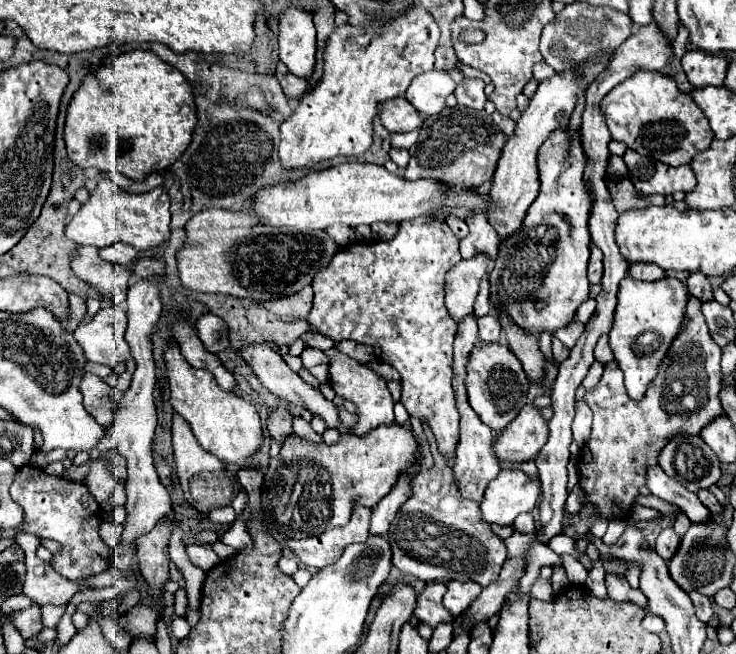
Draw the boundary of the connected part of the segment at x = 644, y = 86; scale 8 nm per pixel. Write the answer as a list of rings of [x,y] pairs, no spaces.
[[[634,73],[630,79],[606,93],[600,111],[614,141],[622,141],[628,149],[658,159],[670,167],[690,163],[692,157],[706,151],[714,139],[700,107],[690,99],[690,95],[680,93],[676,83],[662,73]]]

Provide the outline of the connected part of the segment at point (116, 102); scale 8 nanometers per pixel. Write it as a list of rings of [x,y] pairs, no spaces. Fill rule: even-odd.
[[[140,49],[116,57],[112,65],[100,67],[100,71],[96,71],[94,75],[96,77],[88,77],[82,83],[68,107],[64,127],[68,157],[82,169],[94,167],[98,171],[116,171],[132,181],[142,181],[146,175],[162,171],[178,161],[190,145],[194,127],[198,123],[192,87],[186,77],[172,65],[158,59],[158,55],[154,55],[152,51]]]

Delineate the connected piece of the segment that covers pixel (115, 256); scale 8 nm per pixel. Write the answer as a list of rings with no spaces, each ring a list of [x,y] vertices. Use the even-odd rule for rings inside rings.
[[[116,243],[116,245],[110,245],[110,247],[100,249],[100,257],[106,259],[108,263],[128,267],[128,265],[132,265],[132,261],[138,257],[138,251],[136,251],[134,247],[130,247],[130,245]]]

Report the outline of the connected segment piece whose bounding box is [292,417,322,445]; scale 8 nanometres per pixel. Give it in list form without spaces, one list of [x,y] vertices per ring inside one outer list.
[[[294,417],[294,419],[292,419],[292,433],[294,433],[296,437],[304,439],[304,441],[314,443],[314,445],[322,443],[322,435],[318,435],[318,433],[310,427],[310,423],[304,421],[302,417]]]

